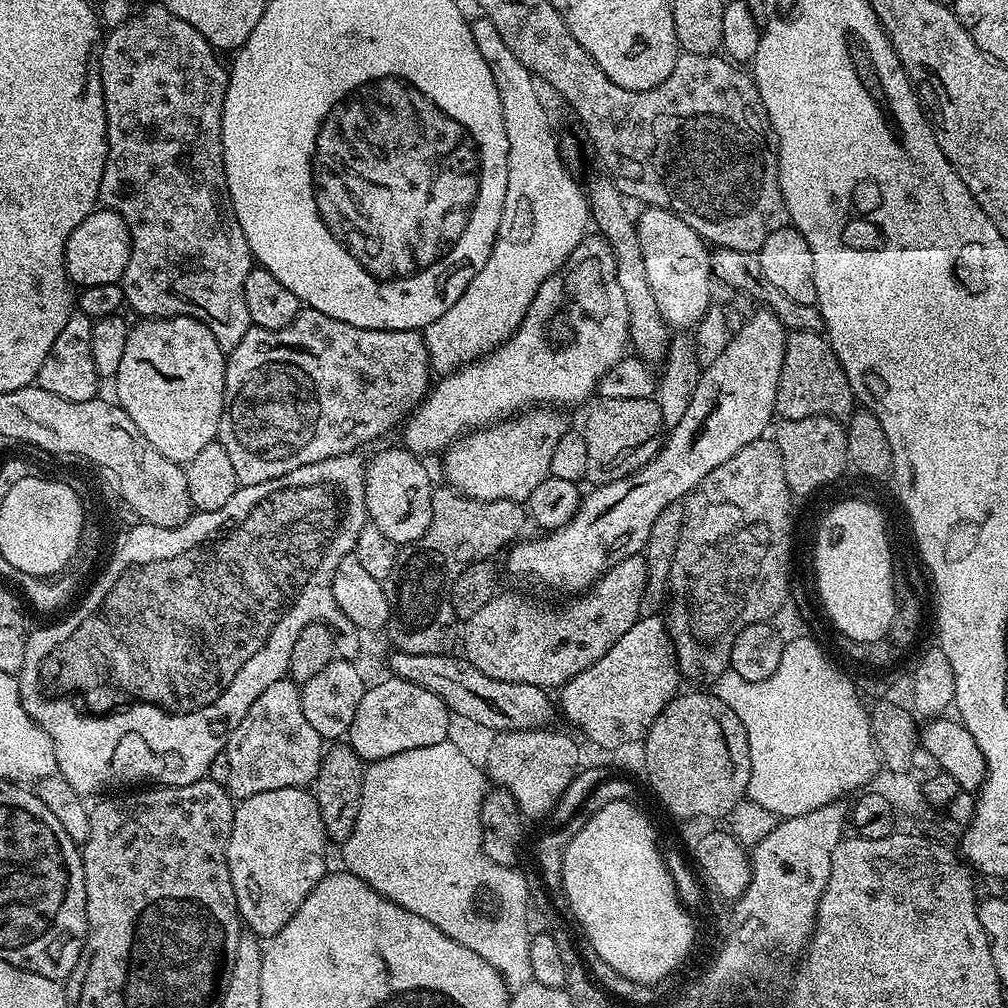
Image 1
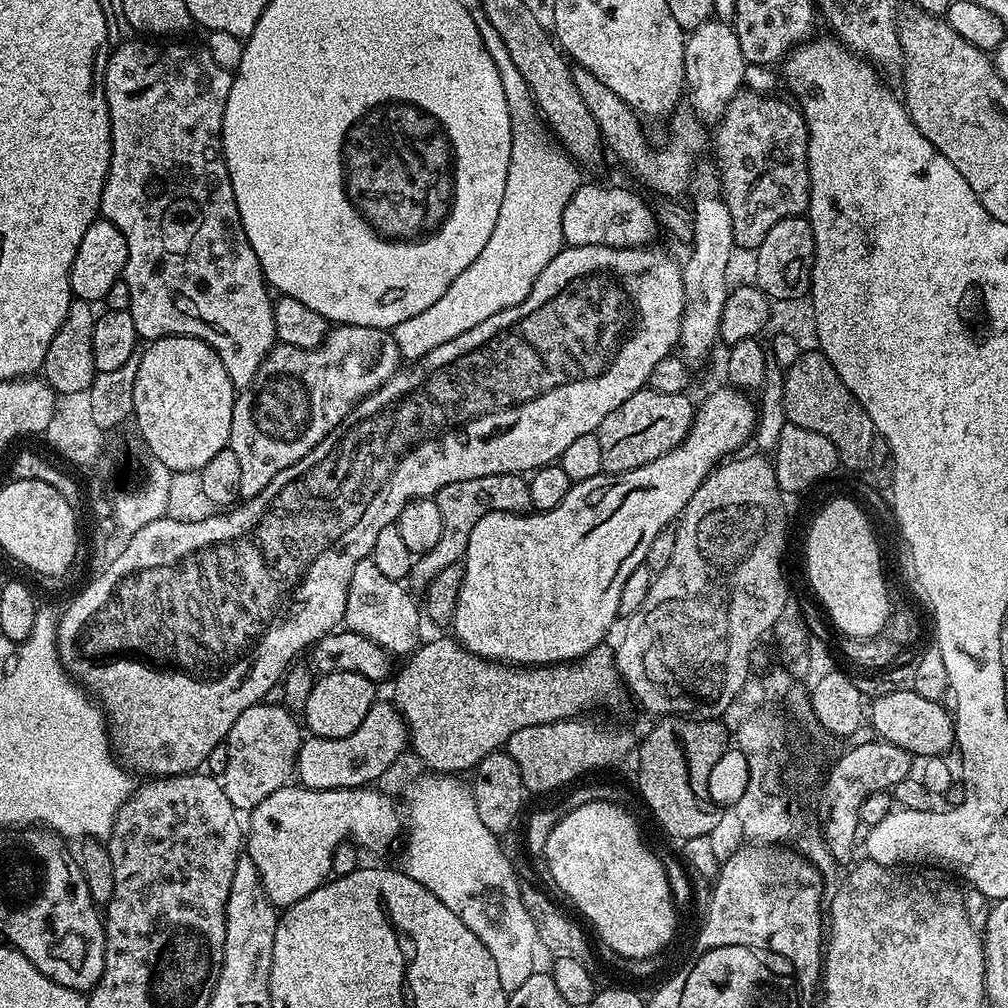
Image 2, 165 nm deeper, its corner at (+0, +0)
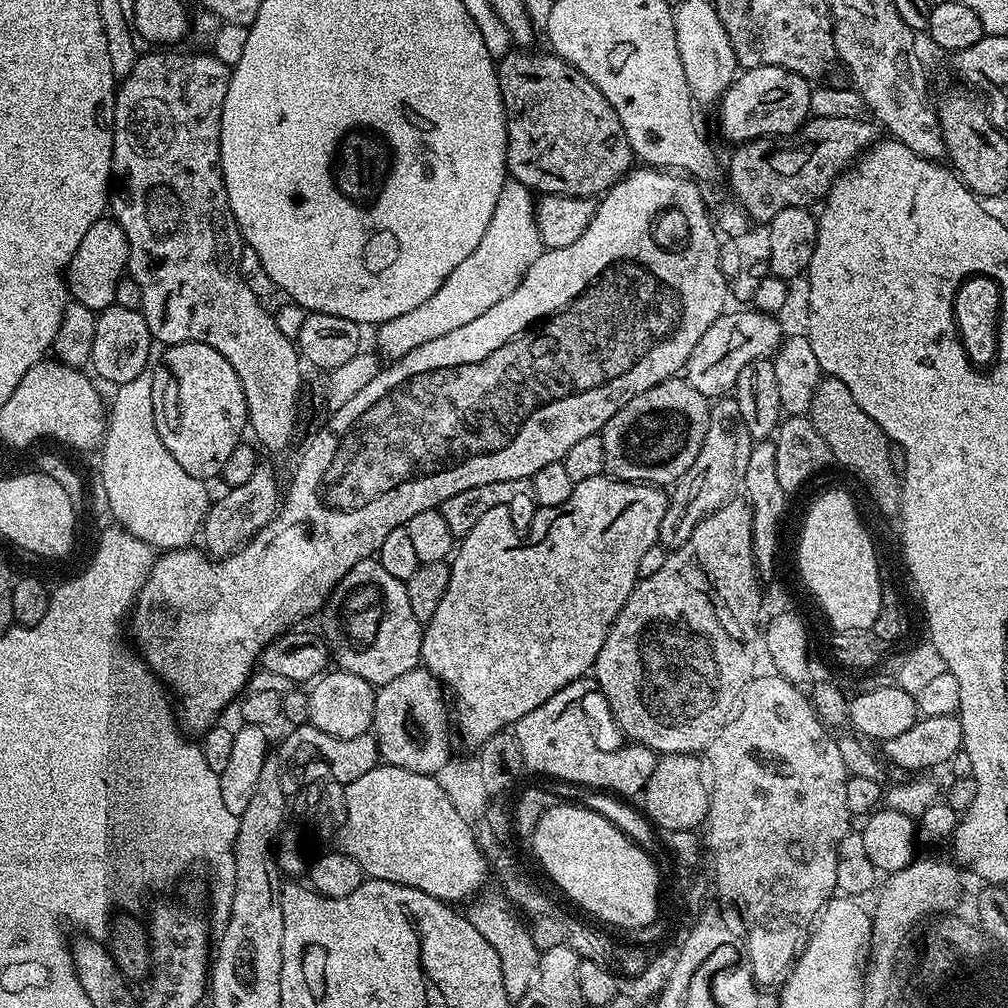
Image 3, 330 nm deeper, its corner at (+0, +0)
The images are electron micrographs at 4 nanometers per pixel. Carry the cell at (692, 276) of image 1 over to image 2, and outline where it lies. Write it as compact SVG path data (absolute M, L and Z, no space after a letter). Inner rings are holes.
M581 183L576 193L562 210L562 234L567 247L594 246L627 248L648 246L658 233L658 221L653 205L647 204L636 192L628 188L603 188L600 184Z

